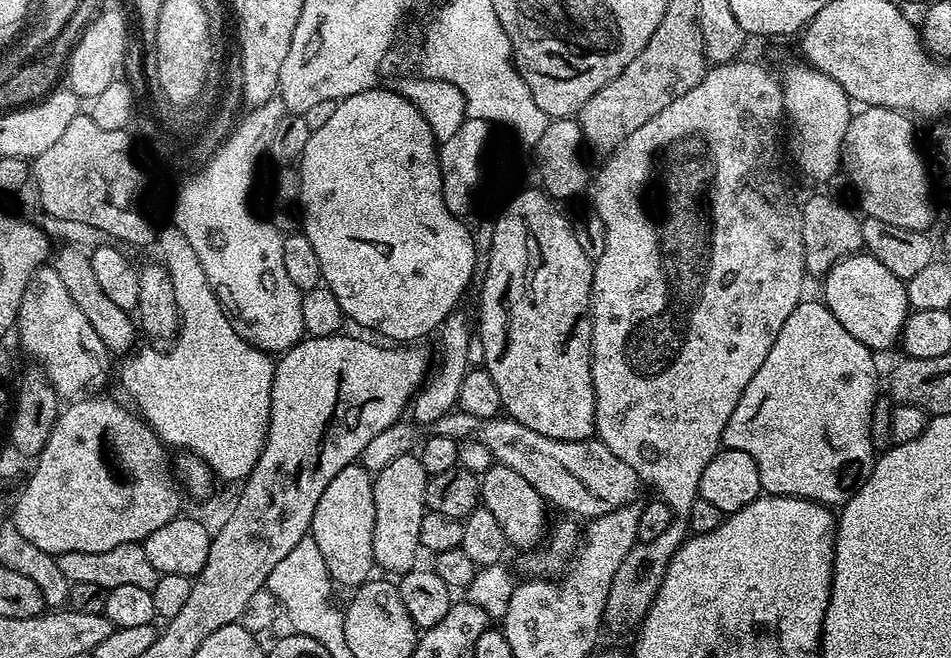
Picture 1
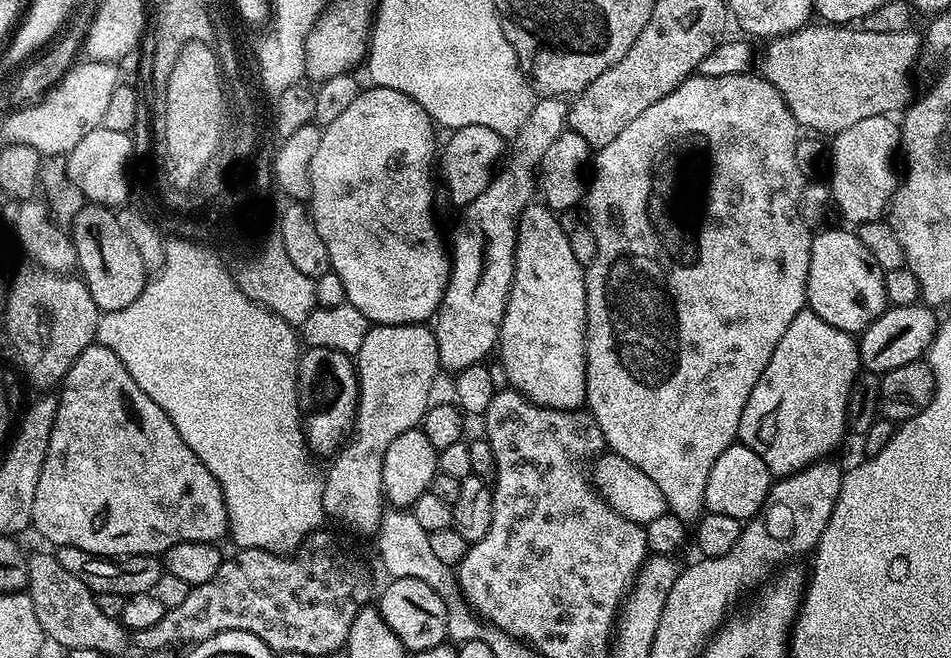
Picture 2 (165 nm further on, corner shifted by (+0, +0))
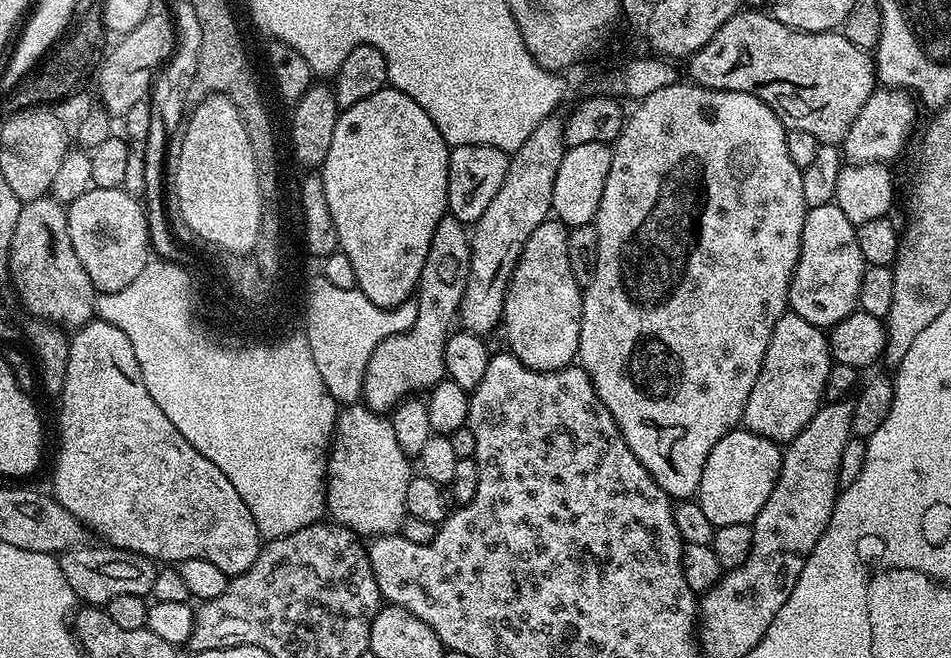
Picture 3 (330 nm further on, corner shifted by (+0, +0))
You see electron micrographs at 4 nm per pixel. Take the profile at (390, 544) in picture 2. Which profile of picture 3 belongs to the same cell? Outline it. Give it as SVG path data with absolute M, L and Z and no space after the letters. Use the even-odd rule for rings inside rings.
M360 402L345 407L336 417L336 431L330 441L327 515L364 538L399 533L406 515L406 486L414 474L413 465L411 468L408 464L410 457L398 446L391 419L372 412Z

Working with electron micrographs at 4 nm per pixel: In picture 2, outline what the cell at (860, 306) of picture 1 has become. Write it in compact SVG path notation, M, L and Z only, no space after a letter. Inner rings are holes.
M828 228L820 233L817 231L813 235L810 250L806 282L807 307L818 314L822 322L830 322L830 326L843 332L859 334L889 307L884 273L885 269L878 266L855 231L847 232L844 228Z

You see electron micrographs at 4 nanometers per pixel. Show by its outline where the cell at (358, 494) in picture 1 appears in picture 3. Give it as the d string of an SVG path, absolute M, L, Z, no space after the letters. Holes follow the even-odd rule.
M446 214L435 227L417 284L417 316L407 330L380 340L365 364L361 399L372 412L382 414L391 411L403 398L418 394L422 389L431 389L445 377L445 342L452 328L450 320L457 317L464 297L471 257L471 237L467 227Z

